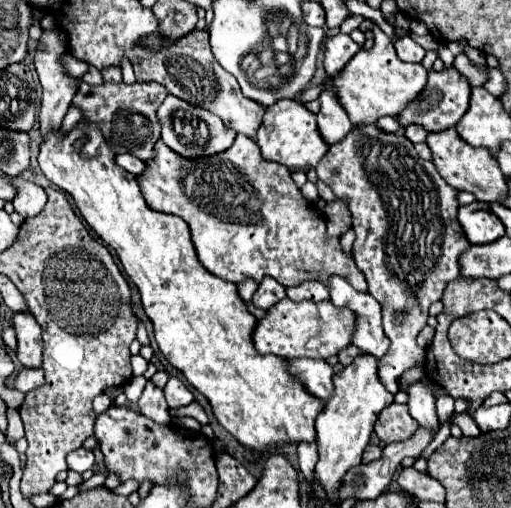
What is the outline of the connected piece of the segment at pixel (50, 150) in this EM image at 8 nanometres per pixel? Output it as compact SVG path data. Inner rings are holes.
M80 123L64 139L60 139L60 131L50 133L42 143L38 163L48 181L72 195L76 207L80 209L86 223L96 231L96 235L106 241L106 245L114 247L124 271L142 295L142 305L154 325L154 335L160 351L164 353L168 363L182 371L182 375L210 401L218 423L252 451L282 447L284 443L314 443L314 419L324 409L324 401L318 401L318 397L310 397L310 393L306 393L306 389L302 389L298 381L294 383L290 373L286 373L286 359L264 357L256 351L252 335L258 319L248 311L246 301L238 295L238 287L230 281L214 277L198 261L184 219L152 211L146 205L136 177L114 163L114 153L110 153L98 127ZM82 135L88 137L88 143L82 149L74 149L74 139Z

